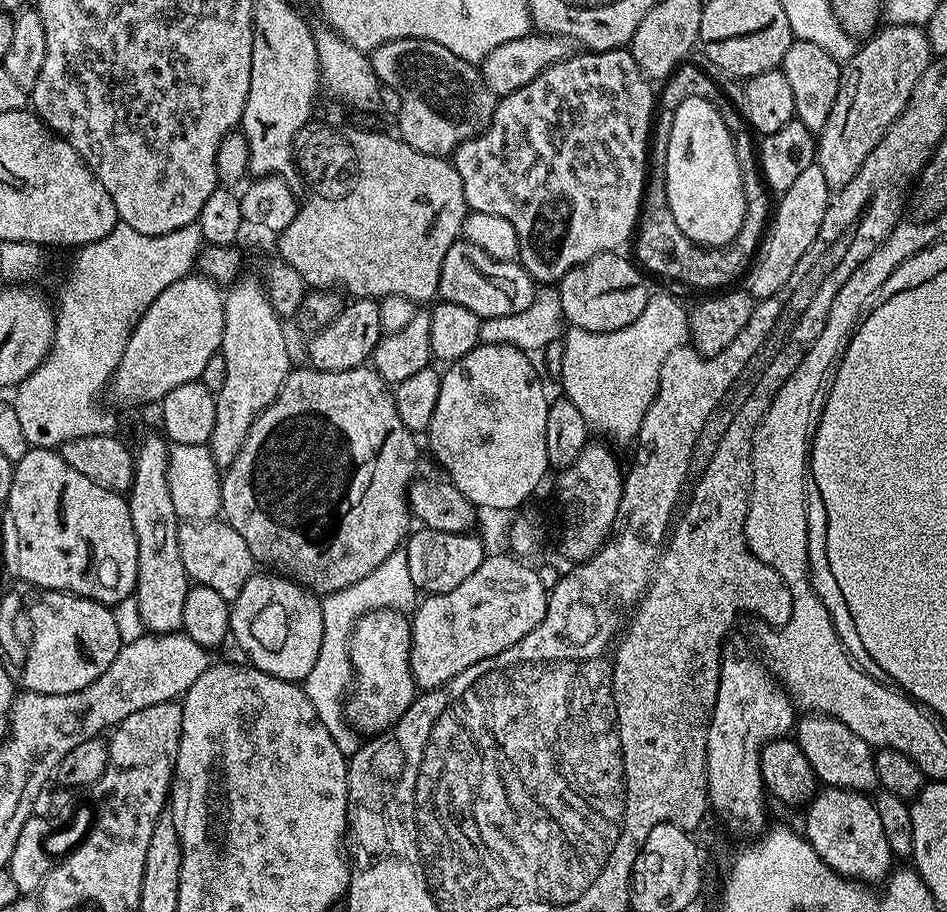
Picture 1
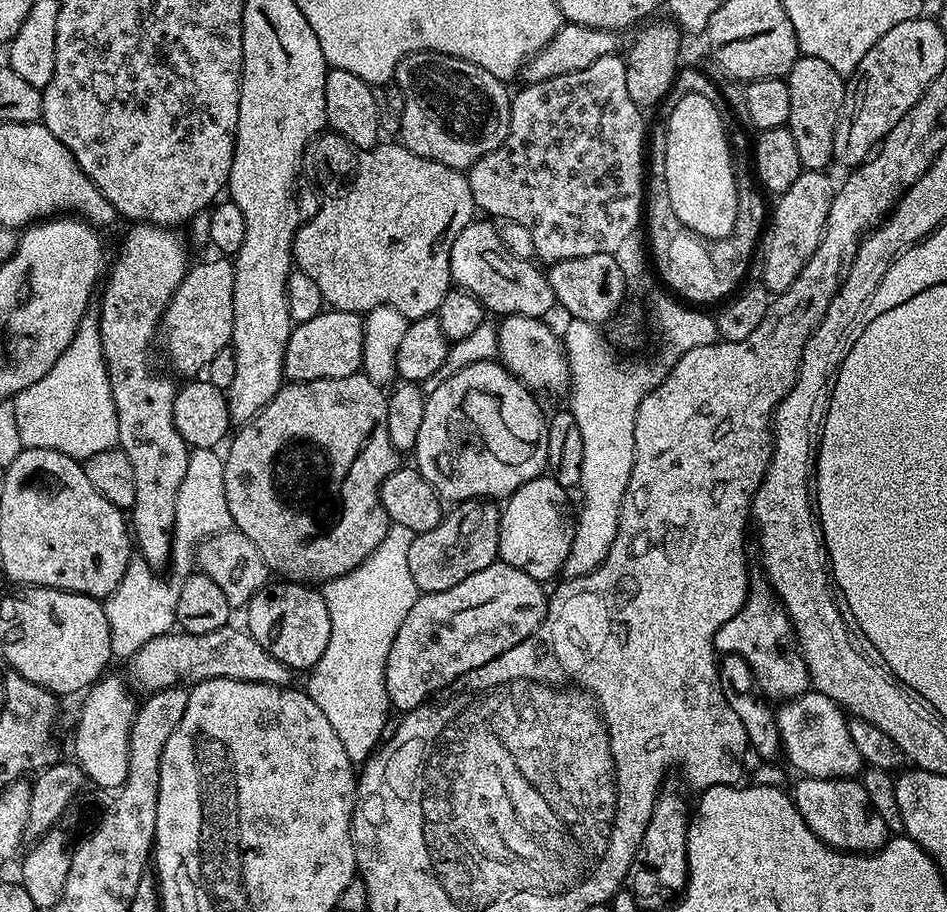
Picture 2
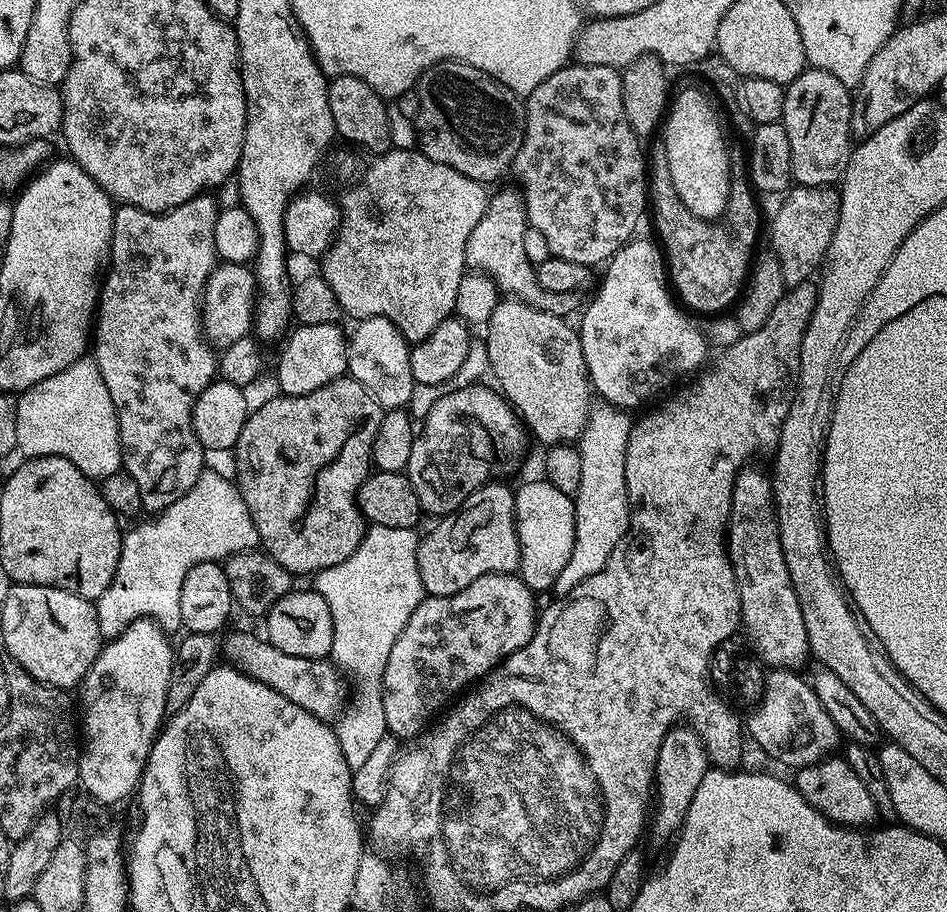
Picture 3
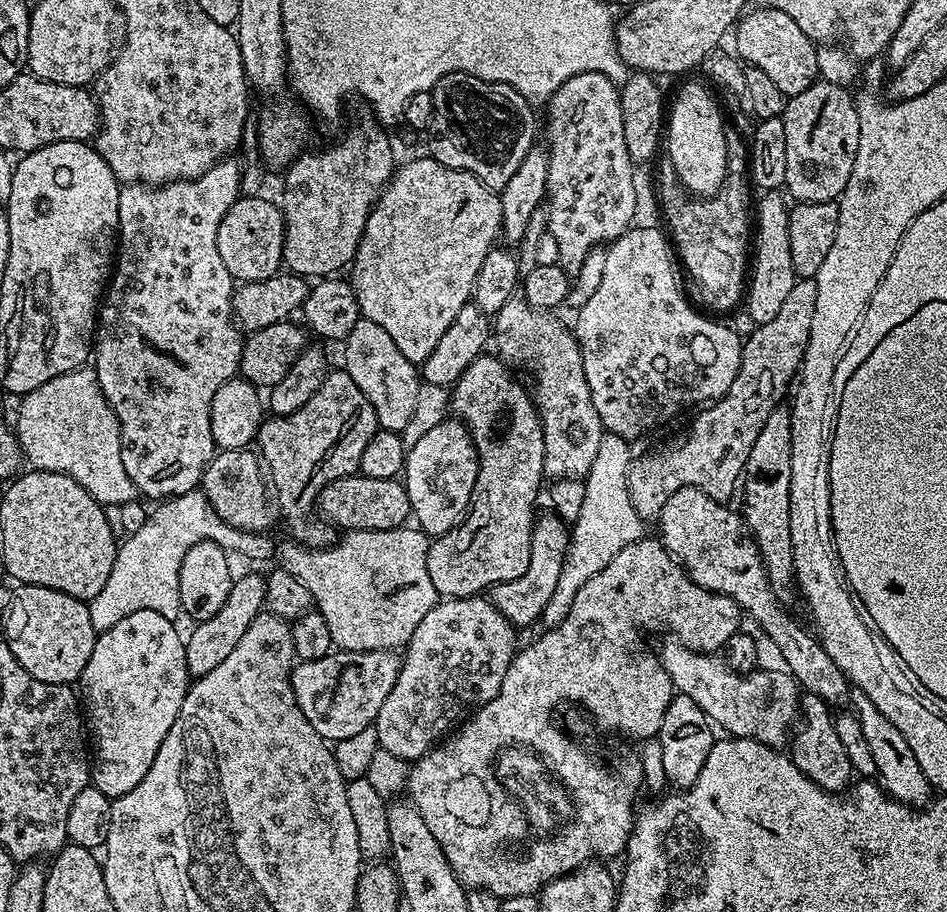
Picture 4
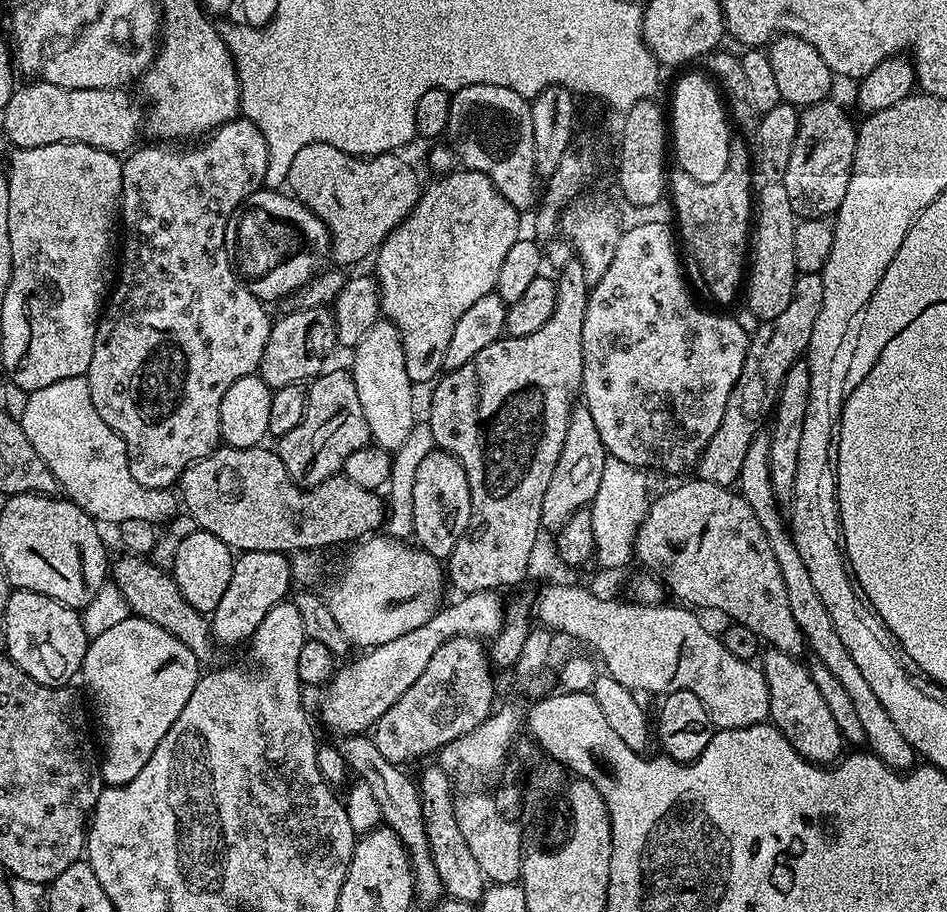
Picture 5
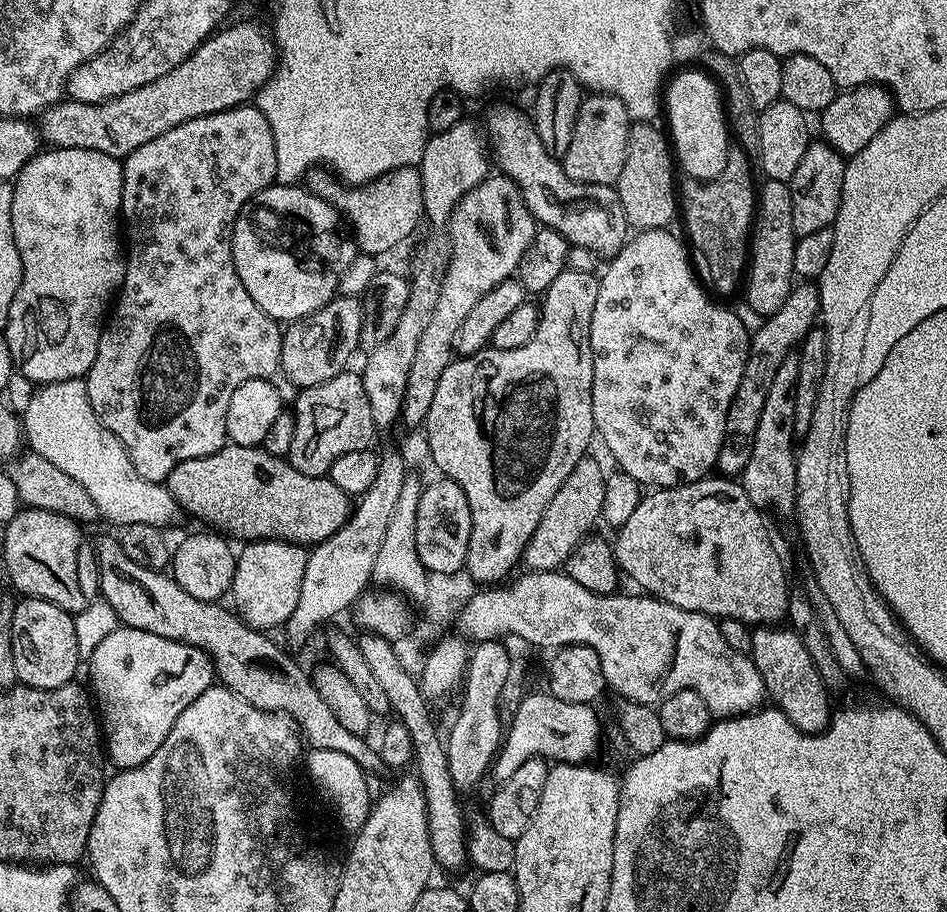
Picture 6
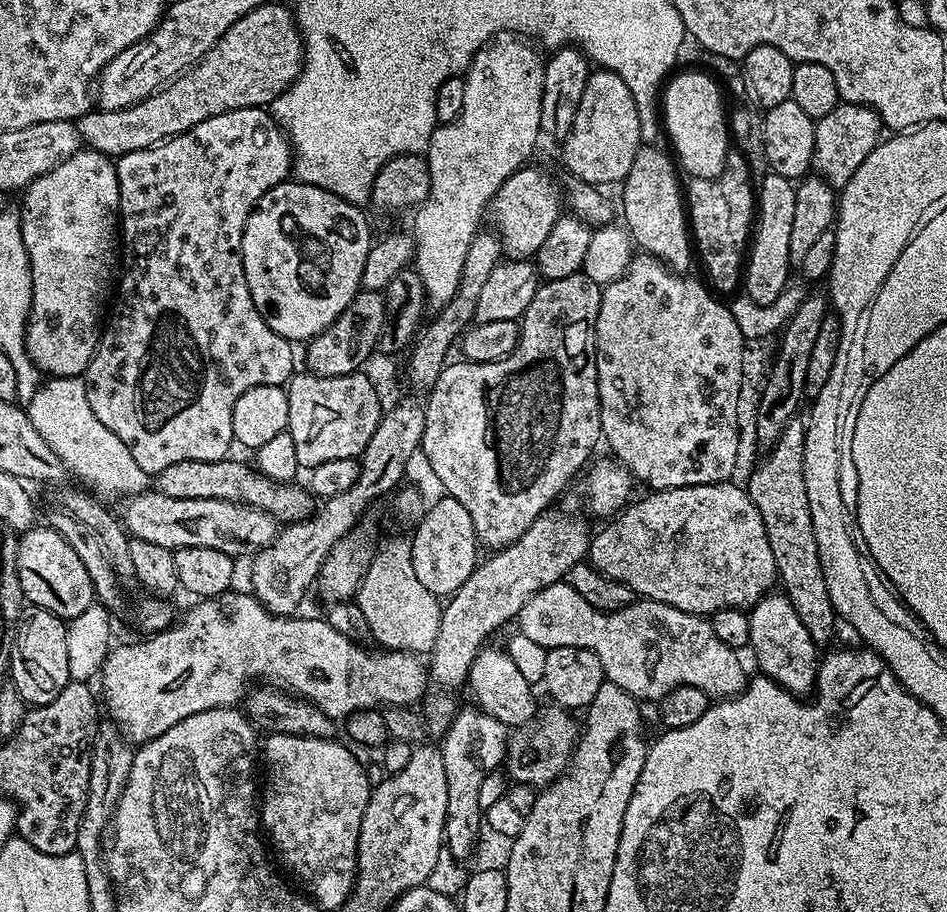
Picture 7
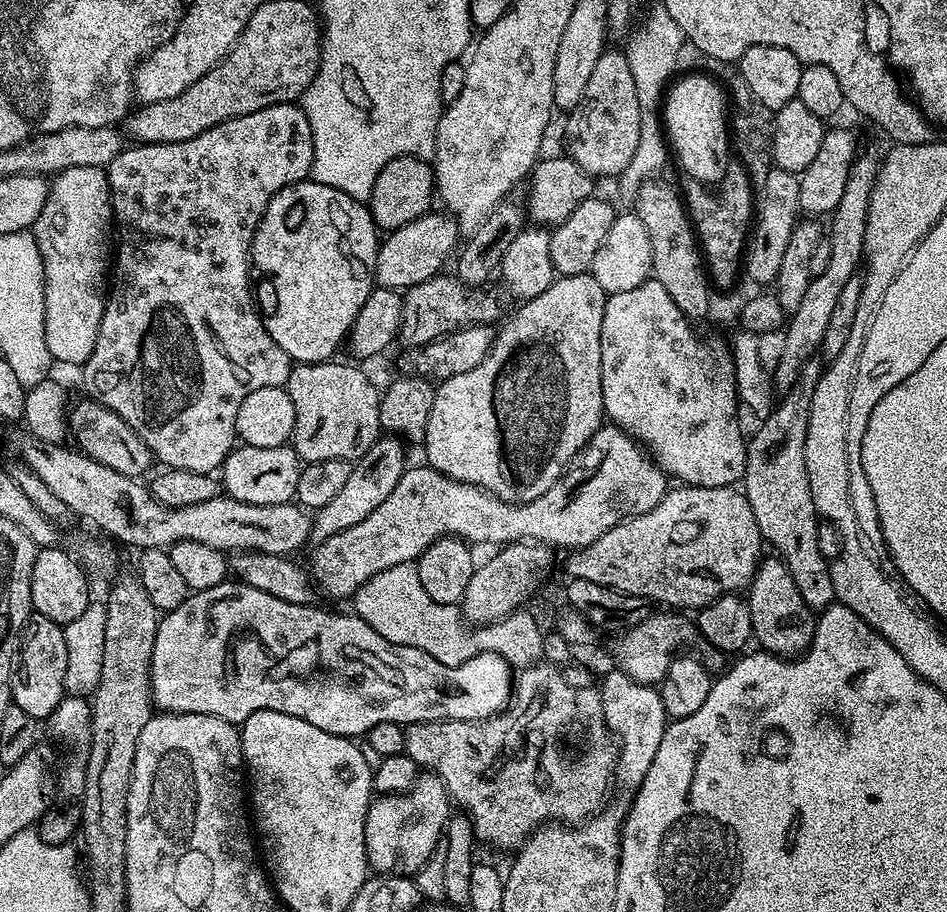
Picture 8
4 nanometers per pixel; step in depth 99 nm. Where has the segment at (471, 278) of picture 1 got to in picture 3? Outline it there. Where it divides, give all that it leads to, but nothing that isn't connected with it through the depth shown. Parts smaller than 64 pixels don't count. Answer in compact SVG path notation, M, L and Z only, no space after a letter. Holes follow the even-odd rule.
M515 187L512 188L504 188L489 197L487 209L483 212L481 221L470 232L464 247L465 265L469 269L491 276L501 293L509 297L521 299L550 314L571 317L571 312L581 311L581 293L550 291L538 282L535 265L532 265L526 257L526 250L523 249L525 230L528 227L523 193Z

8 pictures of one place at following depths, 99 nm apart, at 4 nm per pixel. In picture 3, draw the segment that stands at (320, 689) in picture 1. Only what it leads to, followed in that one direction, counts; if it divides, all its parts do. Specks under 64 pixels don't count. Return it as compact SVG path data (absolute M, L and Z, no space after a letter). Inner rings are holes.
M371 525L366 531L363 536L362 542L358 546L358 550L354 550L353 554L350 554L350 557L346 558L346 562L338 562L338 566L330 566L326 570L322 570L321 572L315 573L314 581L316 580L316 584L314 584L314 591L318 594L322 594L322 598L326 598L326 606L330 606L330 618L332 619L332 650L330 653L330 659L333 664L336 665L337 668L340 669L341 673L346 674L347 679L350 681L352 679L352 684L356 689L351 689L350 692L350 699L347 701L346 707L339 713L338 719L335 721L334 724L334 731L336 733L336 737L338 738L338 746L342 746L342 758L346 758L346 766L355 770L356 768L363 766L365 761L368 761L369 755L373 753L373 749L379 741L381 741L382 736L389 733L388 727L386 726L386 710L382 710L382 698L384 697L384 671L386 670L386 662L390 658L390 649L394 647L394 642L398 642L398 634L402 634L402 626L406 626L406 622L410 622L410 614L414 614L414 610L423 602L425 598L425 591L424 587L422 586L422 578L418 574L418 562L417 562L417 546L419 544L419 533L413 528L404 528L404 527L392 527L392 526L378 526L378 525Z

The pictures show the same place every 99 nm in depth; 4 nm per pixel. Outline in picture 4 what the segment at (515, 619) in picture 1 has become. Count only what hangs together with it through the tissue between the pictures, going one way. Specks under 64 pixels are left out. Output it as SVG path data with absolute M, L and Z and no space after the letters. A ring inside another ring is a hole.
M483 595L457 596L437 602L408 639L394 690L390 690L386 702L382 702L382 710L376 715L374 727L380 747L404 761L415 762L435 748L441 737L451 733L457 722L465 719L467 704L479 706L494 699L498 690L502 690L502 678L506 678L510 662L516 657L516 634L512 623Z

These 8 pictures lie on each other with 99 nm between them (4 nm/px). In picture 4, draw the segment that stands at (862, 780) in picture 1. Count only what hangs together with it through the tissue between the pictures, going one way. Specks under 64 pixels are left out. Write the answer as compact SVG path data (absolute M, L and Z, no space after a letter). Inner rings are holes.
M679 642L671 643L666 645L664 649L659 649L658 655L660 663L664 665L666 674L670 674L673 689L679 695L694 698L694 702L698 702L698 706L708 715L709 721L717 729L725 728L728 731L725 733L729 737L757 740L766 745L767 748L777 750L783 749L789 743L790 733L793 731L800 715L802 689L788 671L763 672L763 670L757 670L747 674L736 672L719 655L695 652L693 648L685 648Z

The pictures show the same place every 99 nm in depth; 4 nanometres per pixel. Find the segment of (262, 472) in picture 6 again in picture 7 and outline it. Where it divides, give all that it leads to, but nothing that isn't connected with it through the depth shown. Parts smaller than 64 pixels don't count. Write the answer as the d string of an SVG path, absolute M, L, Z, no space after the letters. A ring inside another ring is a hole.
M225 458L214 462L174 462L155 477L155 487L170 498L218 498L235 504L248 504L269 512L278 522L293 524L305 520L314 511L314 497L307 487L296 482L277 482L257 472L251 463Z

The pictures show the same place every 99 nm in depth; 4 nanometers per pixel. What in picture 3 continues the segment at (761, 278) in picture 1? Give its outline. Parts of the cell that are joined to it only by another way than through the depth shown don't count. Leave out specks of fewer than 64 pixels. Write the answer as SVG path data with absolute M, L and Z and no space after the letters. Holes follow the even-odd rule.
M796 186L781 200L784 201L781 202L780 209L772 216L770 252L782 266L785 285L803 284L811 281L825 263L828 247L834 238L834 230L840 217L840 194L832 186L827 188Z

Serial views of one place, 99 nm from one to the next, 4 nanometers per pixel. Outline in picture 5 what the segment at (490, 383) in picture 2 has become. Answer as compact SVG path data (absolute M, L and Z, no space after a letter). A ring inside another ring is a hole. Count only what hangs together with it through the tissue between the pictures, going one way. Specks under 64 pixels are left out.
M433 450L422 458L414 478L414 530L415 543L430 555L447 558L454 550L458 538L468 529L472 517L472 495L466 470L456 456L443 450Z

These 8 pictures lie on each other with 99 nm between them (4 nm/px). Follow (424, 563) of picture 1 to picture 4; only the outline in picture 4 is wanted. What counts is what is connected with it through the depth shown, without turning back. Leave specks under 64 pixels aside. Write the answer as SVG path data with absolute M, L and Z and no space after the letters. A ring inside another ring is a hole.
M481 354L473 364L462 373L460 379L456 381L450 392L450 408L453 413L461 421L468 425L468 432L472 435L472 443L476 445L476 457L480 459L478 466L478 474L474 482L474 490L472 491L472 503L468 505L467 513L463 520L451 528L446 534L435 537L429 546L429 553L426 554L426 567L430 574L430 582L434 582L434 590L437 597L455 598L457 596L479 596L485 590L489 590L500 583L510 583L512 579L522 578L526 568L530 565L530 548L531 536L536 512L536 495L541 495L542 484L540 488L540 480L545 479L543 470L543 423L540 421L540 413L537 412L537 405L533 393L528 392L512 377L513 369L496 354Z

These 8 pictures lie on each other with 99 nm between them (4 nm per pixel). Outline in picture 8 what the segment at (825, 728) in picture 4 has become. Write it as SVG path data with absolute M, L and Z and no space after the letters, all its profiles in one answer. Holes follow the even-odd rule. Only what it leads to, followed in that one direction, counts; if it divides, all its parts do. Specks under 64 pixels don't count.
M776 554L769 555L761 559L756 567L756 577L746 589L752 634L763 651L792 658L803 653L812 643L818 616L810 606L806 606L806 602L802 602L802 594L798 594L798 586L794 586L794 578L790 578L790 570L784 561Z

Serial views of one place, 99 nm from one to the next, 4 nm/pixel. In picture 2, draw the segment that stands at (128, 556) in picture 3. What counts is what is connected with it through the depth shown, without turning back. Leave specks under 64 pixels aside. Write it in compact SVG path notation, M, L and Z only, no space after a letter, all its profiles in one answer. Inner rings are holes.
M192 448L188 453L188 465L186 466L186 478L182 478L182 487L178 489L178 506L176 507L176 521L174 522L174 535L172 536L172 558L170 561L170 573L172 577L169 580L163 580L161 573L157 569L152 568L139 558L129 560L126 566L126 574L122 574L122 582L118 582L118 586L112 593L103 601L104 613L106 614L106 622L110 622L110 646L112 647L113 657L131 658L135 652L140 650L142 646L146 646L146 642L150 642L150 638L158 638L162 634L173 631L177 627L176 622L176 607L178 606L178 594L180 593L180 581L192 575L194 565L196 564L196 550L198 545L204 540L210 539L216 532L226 532L233 527L232 519L230 518L230 506L226 506L226 486L224 485L224 456L219 453L216 448Z

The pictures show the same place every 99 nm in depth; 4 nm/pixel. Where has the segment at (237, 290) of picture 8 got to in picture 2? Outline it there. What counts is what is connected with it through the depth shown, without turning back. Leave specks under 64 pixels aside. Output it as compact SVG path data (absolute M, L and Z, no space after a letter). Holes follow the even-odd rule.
M133 223L132 228L124 236L124 241L120 244L120 257L112 264L112 273L108 276L108 282L104 286L104 297L100 300L100 312L98 319L100 322L100 337L102 338L102 354L106 362L106 370L110 378L110 390L114 394L114 410L118 414L118 438L119 448L124 451L126 458L130 458L130 466L134 466L134 506L130 509L130 532L134 537L135 547L138 549L139 559L145 560L150 567L157 570L164 570L169 567L172 558L172 536L174 535L174 522L176 521L176 507L178 506L178 489L182 487L182 478L186 478L186 466L188 465L188 453L190 445L178 434L178 426L174 426L174 400L178 391L177 381L172 381L171 375L163 376L156 369L156 364L152 361L152 339L157 339L158 329L162 324L162 317L168 308L168 303L172 300L176 288L182 282L184 275L188 273L190 259L188 260L188 248L190 244L187 239L179 236L177 229L172 226L161 226L158 224L138 224Z

